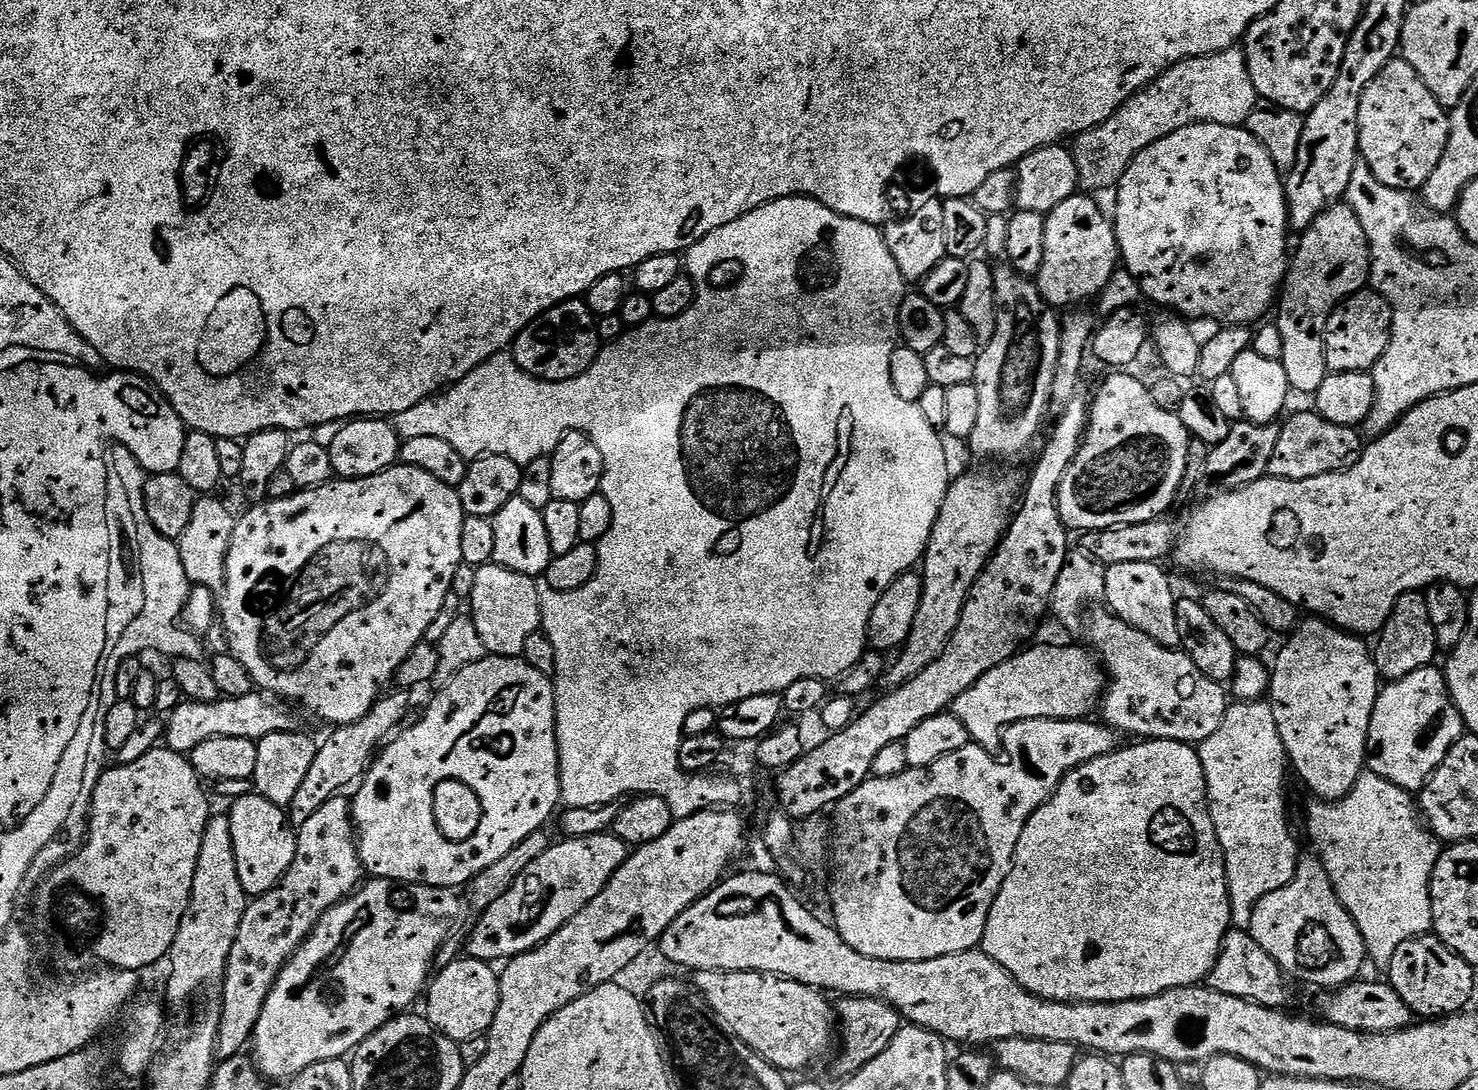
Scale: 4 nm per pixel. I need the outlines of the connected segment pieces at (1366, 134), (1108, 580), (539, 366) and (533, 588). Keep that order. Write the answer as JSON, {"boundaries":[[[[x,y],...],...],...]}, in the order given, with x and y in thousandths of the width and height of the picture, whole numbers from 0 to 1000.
{"boundaries":[[[[942,53],[922,86],[919,101],[920,141],[922,150],[927,152],[932,167],[946,174],[963,173],[963,168],[970,160],[981,123],[981,106],[978,100],[968,86],[959,72],[957,61],[949,53]]],[[[756,516],[749,518],[748,523],[748,545],[746,550],[753,565],[759,567],[767,578],[773,578],[781,585],[782,591],[790,594],[798,594],[797,571],[796,570],[796,544],[793,544],[793,536],[784,517]]],[[[394,274],[381,275],[372,284],[367,286],[363,294],[359,294],[356,300],[349,307],[346,317],[346,326],[348,328],[350,336],[356,343],[363,345],[365,349],[385,349],[394,343],[403,330],[406,324],[407,313],[403,302],[404,291],[401,289]]],[[[335,516],[324,518],[321,532],[321,545],[318,551],[318,564],[331,601],[351,603],[356,585],[365,579],[365,546],[363,533],[359,529],[345,524]]]]}

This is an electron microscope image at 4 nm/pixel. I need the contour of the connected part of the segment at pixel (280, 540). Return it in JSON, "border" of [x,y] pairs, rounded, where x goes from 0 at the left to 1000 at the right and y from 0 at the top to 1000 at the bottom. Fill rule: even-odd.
{"border":[[[269,425],[267,428],[262,429],[260,433],[256,433],[256,435],[248,437],[244,440],[225,439],[223,440],[222,443],[215,446],[214,448],[201,450],[194,457],[188,457],[187,459],[179,458],[178,461],[171,461],[170,465],[167,467],[167,470],[160,476],[160,482],[158,483],[158,493],[156,494],[155,506],[153,508],[152,538],[150,546],[147,550],[147,565],[152,568],[149,569],[150,570],[151,580],[152,583],[154,584],[155,599],[167,615],[168,621],[171,624],[171,628],[173,628],[174,632],[178,633],[185,639],[191,640],[193,643],[201,642],[207,652],[212,653],[217,661],[223,661],[223,665],[225,666],[242,662],[242,659],[247,657],[247,655],[254,647],[254,643],[257,641],[258,636],[260,634],[261,628],[260,628],[260,627],[261,627],[262,624],[265,625],[266,623],[269,610],[279,599],[281,591],[286,588],[288,577],[291,575],[291,571],[294,571],[294,567],[296,567],[296,560],[299,560],[299,552],[302,552],[302,545],[306,541],[307,523],[310,523],[310,519],[315,517],[315,514],[315,510],[314,510],[314,480],[315,480],[314,465],[311,460],[311,452],[309,449],[302,446],[302,442],[296,442],[296,439],[294,439],[294,435],[288,435],[288,431],[283,431],[280,428],[275,428],[272,425]]]}

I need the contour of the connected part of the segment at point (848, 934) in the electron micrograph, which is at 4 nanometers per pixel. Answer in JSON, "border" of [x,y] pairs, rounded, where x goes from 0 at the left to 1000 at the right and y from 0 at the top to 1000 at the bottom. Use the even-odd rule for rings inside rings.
{"border":[[[700,659],[689,661],[682,665],[678,672],[678,687],[680,697],[673,697],[672,691],[668,686],[656,681],[651,688],[645,692],[640,692],[640,695],[635,695],[626,705],[614,705],[605,714],[588,714],[568,737],[565,739],[562,751],[562,780],[563,776],[563,812],[560,818],[563,821],[563,840],[564,850],[569,861],[581,875],[586,875],[589,879],[597,881],[610,881],[610,883],[624,883],[629,879],[635,879],[640,875],[658,872],[666,861],[666,850],[668,845],[670,835],[675,824],[675,817],[681,806],[685,794],[685,788],[689,776],[689,769],[691,769],[691,761],[694,754],[707,738],[714,723],[720,717],[723,708],[726,708],[729,703],[737,699],[740,695],[750,694],[756,685],[756,672],[754,668],[750,667],[746,662],[734,659],[733,661],[711,661],[710,659]]]}

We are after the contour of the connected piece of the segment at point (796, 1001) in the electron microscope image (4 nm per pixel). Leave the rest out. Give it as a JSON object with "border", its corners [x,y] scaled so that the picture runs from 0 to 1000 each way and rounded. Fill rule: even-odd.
{"border":[[[480,890],[480,892],[470,893],[470,898],[471,898],[471,900],[470,900],[471,909],[476,914],[476,917],[479,920],[479,924],[483,927],[483,930],[488,937],[490,941],[495,945],[495,950],[499,950],[505,961],[509,961],[519,976],[523,976],[524,980],[528,981],[528,983],[531,985],[535,985],[535,983],[540,983],[541,980],[545,979],[546,976],[551,975],[562,958],[564,961],[564,940],[566,939],[567,933],[564,928],[564,918],[560,918],[562,917],[553,906],[549,906],[543,901],[533,899],[531,895],[522,895],[520,892],[489,892],[488,890]]]}

